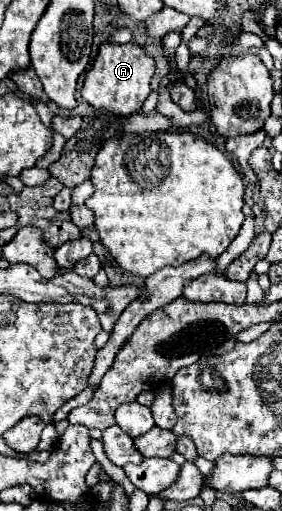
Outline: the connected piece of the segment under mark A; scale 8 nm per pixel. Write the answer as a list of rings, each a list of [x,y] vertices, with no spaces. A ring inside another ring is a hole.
[[[105,43],[99,47],[99,55],[85,75],[81,97],[95,109],[117,113],[119,117],[129,117],[141,111],[143,101],[149,97],[153,73],[155,61],[137,43]]]

